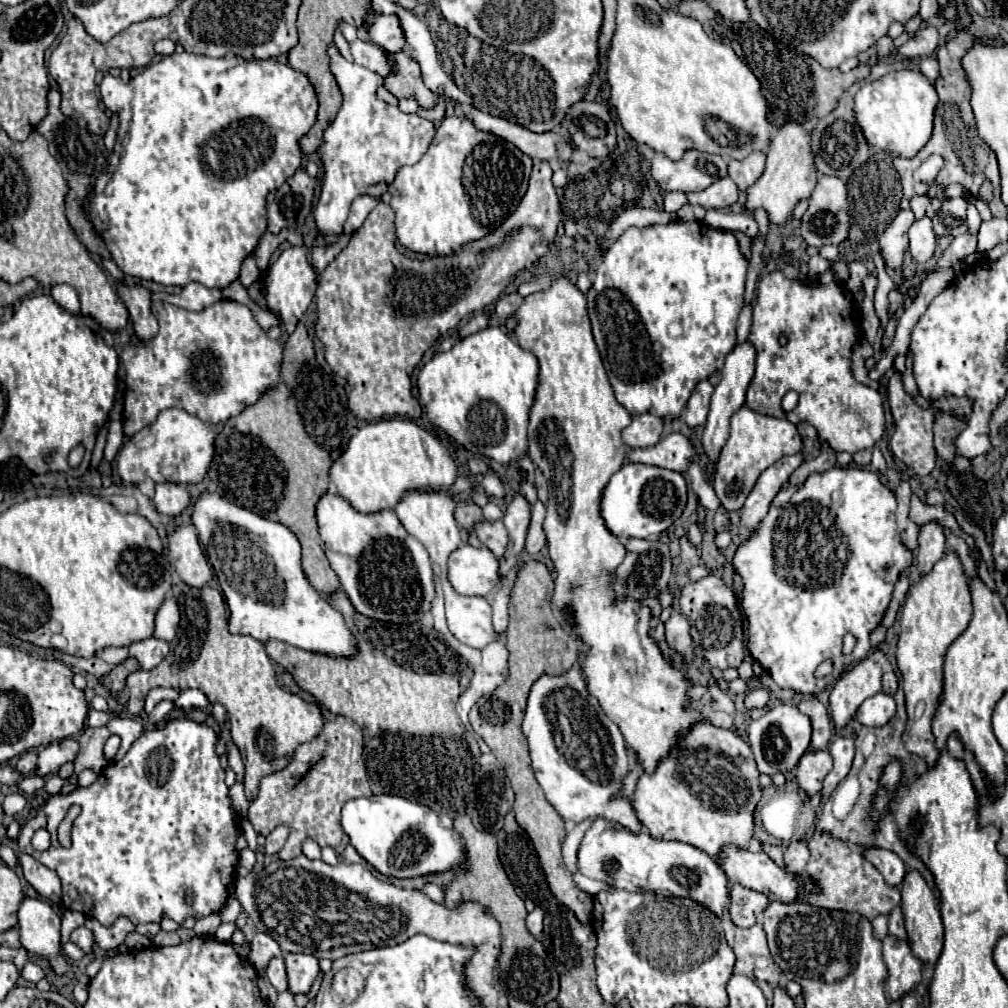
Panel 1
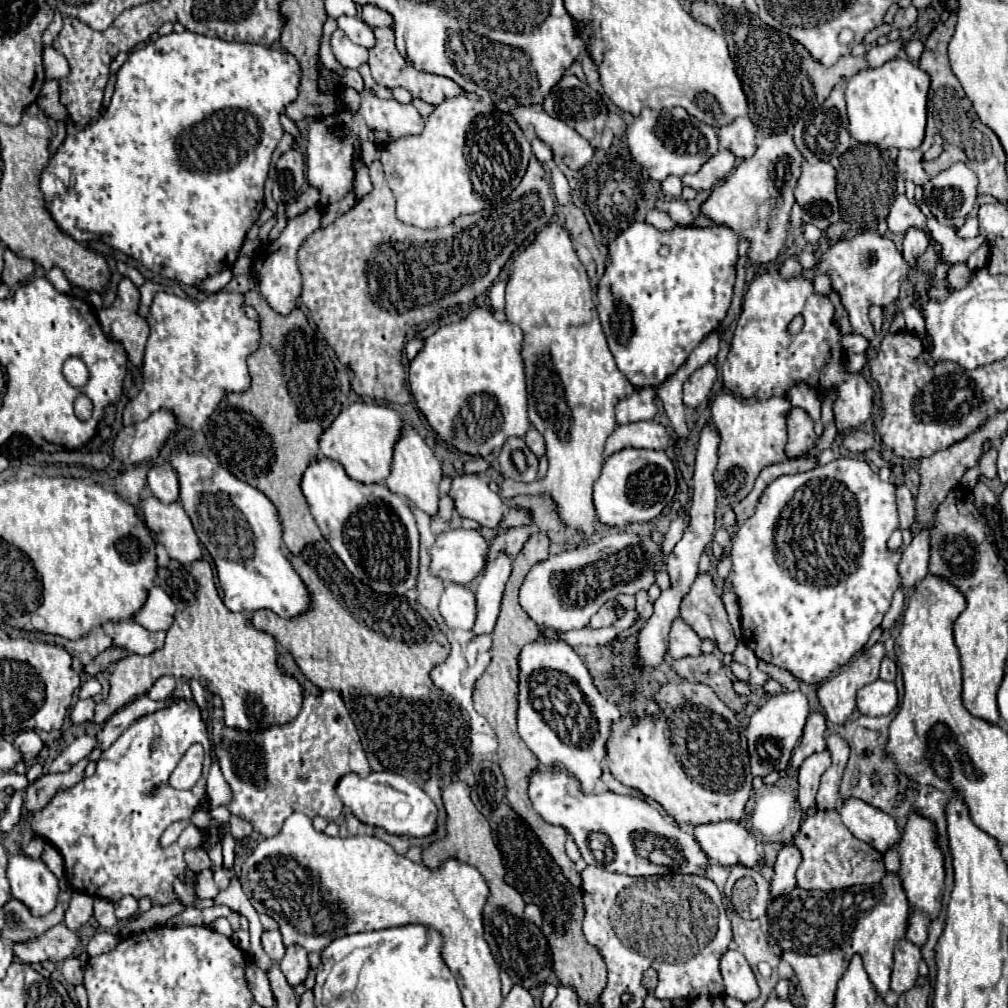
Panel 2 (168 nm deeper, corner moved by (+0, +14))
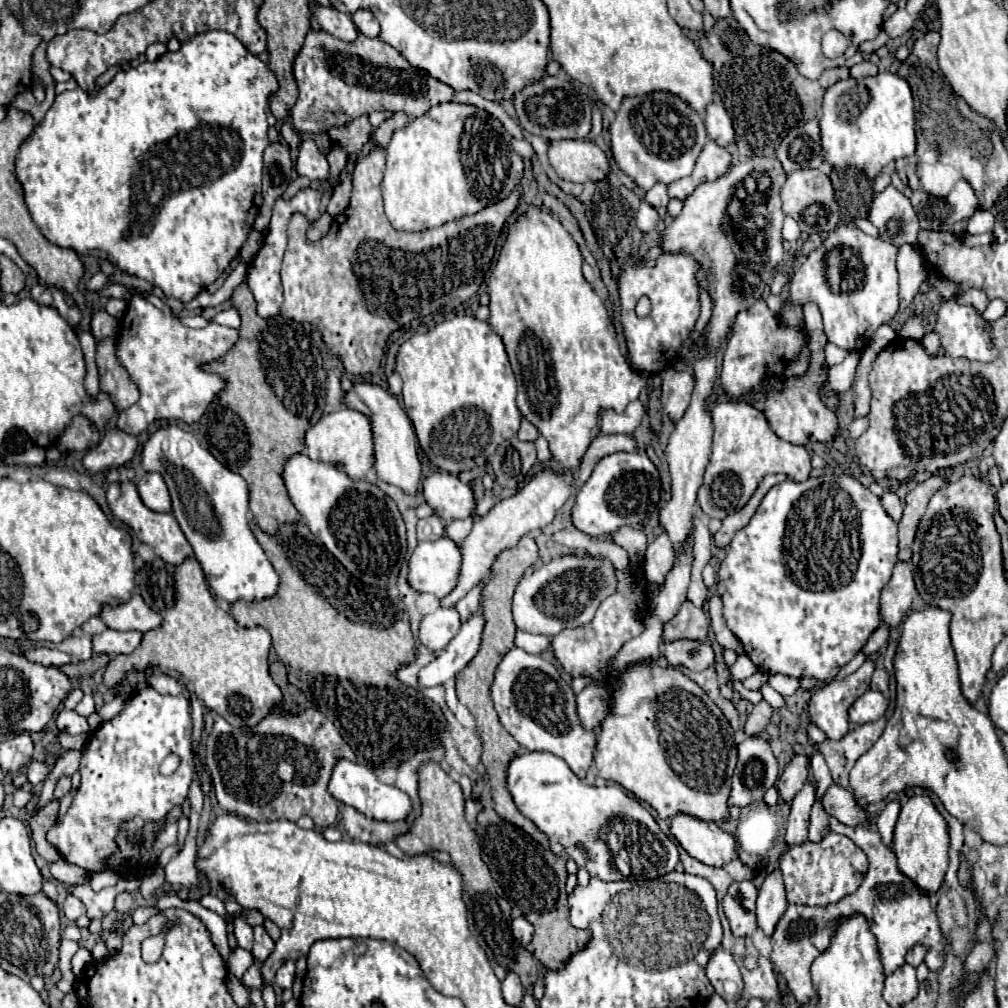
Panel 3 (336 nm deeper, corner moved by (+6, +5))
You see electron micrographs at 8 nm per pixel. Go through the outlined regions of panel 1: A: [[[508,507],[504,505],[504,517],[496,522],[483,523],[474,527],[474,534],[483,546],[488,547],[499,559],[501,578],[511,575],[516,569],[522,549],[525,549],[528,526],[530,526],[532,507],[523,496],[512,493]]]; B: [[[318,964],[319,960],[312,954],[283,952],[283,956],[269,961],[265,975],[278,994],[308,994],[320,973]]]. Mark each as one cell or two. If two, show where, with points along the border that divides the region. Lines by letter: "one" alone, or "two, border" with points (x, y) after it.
A: two, border (501, 519), (506, 529), (509, 543), (505, 554), (500, 560)
B: two, border (283, 956), (282, 960), (289, 991)

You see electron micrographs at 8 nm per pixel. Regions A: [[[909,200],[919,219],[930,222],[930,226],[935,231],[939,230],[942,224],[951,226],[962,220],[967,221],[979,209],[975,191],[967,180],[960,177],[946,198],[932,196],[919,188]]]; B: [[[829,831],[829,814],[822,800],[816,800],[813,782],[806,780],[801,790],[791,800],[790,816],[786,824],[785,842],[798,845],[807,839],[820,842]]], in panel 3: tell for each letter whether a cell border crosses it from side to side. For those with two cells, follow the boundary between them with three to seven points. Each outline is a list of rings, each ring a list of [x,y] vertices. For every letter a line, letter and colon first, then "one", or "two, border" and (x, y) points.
A: one
B: two, border (816, 800), (811, 805), (808, 814), (808, 838)

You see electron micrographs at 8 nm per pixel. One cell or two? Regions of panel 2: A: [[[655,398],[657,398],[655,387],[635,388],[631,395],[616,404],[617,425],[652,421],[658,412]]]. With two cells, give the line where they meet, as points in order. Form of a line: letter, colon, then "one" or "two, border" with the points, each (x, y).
A: one

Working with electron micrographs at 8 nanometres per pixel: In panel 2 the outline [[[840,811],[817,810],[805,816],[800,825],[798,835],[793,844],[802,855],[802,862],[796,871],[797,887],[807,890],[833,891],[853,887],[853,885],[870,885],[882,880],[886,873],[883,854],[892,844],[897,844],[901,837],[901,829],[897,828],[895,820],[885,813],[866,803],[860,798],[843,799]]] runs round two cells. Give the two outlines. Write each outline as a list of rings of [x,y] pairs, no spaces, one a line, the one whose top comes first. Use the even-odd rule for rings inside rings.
[[[857,797],[843,801],[840,818],[856,839],[865,841],[883,854],[900,840],[901,829],[888,813]]]
[[[817,810],[806,815],[793,841],[802,855],[796,871],[797,887],[801,889],[833,891],[853,885],[870,885],[882,880],[887,870],[883,853],[856,839],[842,823],[838,811]]]

